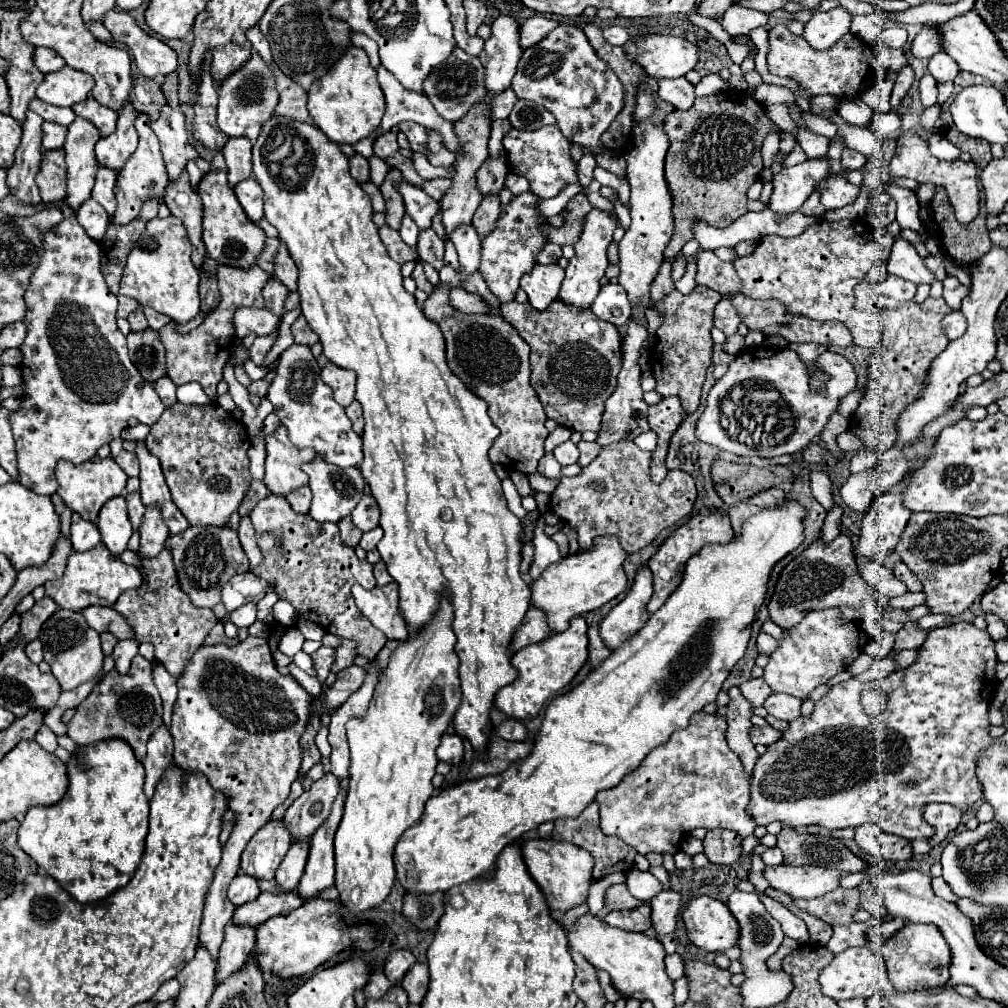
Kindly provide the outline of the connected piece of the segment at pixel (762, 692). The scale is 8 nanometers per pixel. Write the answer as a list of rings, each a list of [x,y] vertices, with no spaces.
[[[749,679],[749,681],[745,681],[743,685],[739,685],[739,689],[741,689],[743,697],[747,697],[747,701],[749,701],[753,707],[763,705],[765,699],[773,693],[763,679]]]

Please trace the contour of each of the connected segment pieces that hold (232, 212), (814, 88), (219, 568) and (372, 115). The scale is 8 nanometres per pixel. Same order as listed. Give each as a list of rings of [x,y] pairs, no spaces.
[[[209,171],[199,185],[199,197],[203,201],[203,241],[207,247],[207,255],[221,265],[249,269],[257,265],[257,257],[261,249],[265,249],[265,233],[263,229],[245,217],[233,187],[227,183],[227,171]]]
[[[775,25],[769,31],[769,45],[771,47],[769,47],[769,53],[767,53],[767,65],[771,65],[771,73],[775,73],[779,77],[791,77],[801,87],[805,87],[811,95],[833,95],[837,99],[857,99],[867,89],[871,89],[875,83],[879,83],[887,77],[887,69],[877,61],[873,47],[869,43],[861,41],[859,37],[855,37],[853,33],[847,33],[833,47],[829,47],[825,51],[815,51],[799,35],[793,35],[785,25]]]
[[[189,527],[183,533],[169,535],[165,541],[167,549],[173,555],[181,591],[189,595],[195,607],[213,609],[221,601],[221,585],[229,583],[237,573],[249,571],[249,559],[241,549],[237,531],[229,527]]]
[[[353,45],[333,65],[333,69],[309,89],[307,97],[307,109],[313,123],[329,137],[329,141],[339,145],[355,145],[357,141],[371,137],[379,129],[385,113],[385,99],[377,81],[377,71],[371,67],[365,51]]]

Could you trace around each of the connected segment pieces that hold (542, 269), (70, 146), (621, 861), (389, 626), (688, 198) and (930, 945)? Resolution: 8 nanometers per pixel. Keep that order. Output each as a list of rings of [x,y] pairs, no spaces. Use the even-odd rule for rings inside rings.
[[[537,263],[525,277],[521,277],[521,289],[529,295],[529,303],[543,311],[551,301],[557,299],[563,277],[565,273],[559,265]]]
[[[75,117],[69,125],[69,135],[65,141],[65,161],[67,161],[67,205],[79,209],[83,201],[91,197],[93,181],[97,175],[97,157],[95,145],[101,139],[95,125]]]
[[[597,801],[589,803],[581,815],[577,817],[565,817],[565,819],[557,819],[555,821],[555,835],[553,835],[555,841],[569,841],[585,851],[591,853],[593,861],[595,861],[595,867],[593,867],[593,877],[595,879],[603,879],[607,877],[609,873],[627,873],[633,869],[635,865],[635,855],[637,851],[629,845],[625,845],[619,837],[607,837],[603,835],[601,827],[599,827],[599,805]]]
[[[389,583],[365,591],[361,585],[353,585],[353,597],[359,611],[381,629],[387,639],[405,641],[409,637],[407,623],[399,615],[399,587]]]
[[[729,91],[719,95],[697,97],[693,107],[687,111],[673,111],[665,117],[665,131],[669,135],[669,151],[665,159],[665,179],[669,183],[673,195],[673,215],[675,215],[675,231],[665,249],[665,257],[677,257],[681,247],[693,239],[693,223],[705,221],[717,229],[725,229],[735,223],[741,215],[747,213],[747,189],[759,179],[763,169],[761,147],[765,135],[771,131],[783,133],[767,115],[767,107],[755,101],[749,93]]]
[[[907,923],[895,933],[895,937],[889,937],[889,941],[881,947],[881,955],[889,969],[889,981],[897,991],[921,991],[927,987],[945,985],[949,979],[951,949],[935,925]]]

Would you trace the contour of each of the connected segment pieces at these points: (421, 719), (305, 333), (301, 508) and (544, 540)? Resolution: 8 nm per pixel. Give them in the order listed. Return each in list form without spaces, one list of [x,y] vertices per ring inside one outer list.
[[[443,599],[435,619],[419,635],[411,635],[403,645],[393,651],[389,665],[379,679],[379,685],[375,687],[375,695],[367,709],[367,715],[363,719],[351,719],[347,725],[351,767],[343,819],[335,833],[335,887],[341,895],[343,907],[347,907],[349,913],[369,911],[373,907],[379,907],[387,899],[395,883],[393,847],[405,829],[421,821],[425,801],[435,793],[431,785],[437,767],[435,749],[461,703],[457,673],[459,657],[453,651],[455,633],[451,629],[451,621],[453,609]]]
[[[303,315],[295,319],[295,323],[291,325],[291,333],[295,337],[295,343],[299,343],[299,345],[309,345],[311,347],[311,345],[315,345],[319,341],[319,337],[309,329]]]
[[[305,485],[303,489],[297,489],[295,493],[291,493],[289,497],[287,497],[287,501],[289,501],[289,505],[297,511],[297,513],[309,513],[309,505],[311,505],[311,489]]]
[[[541,513],[539,521],[537,521],[537,527],[535,527],[535,537],[533,537],[533,545],[535,545],[535,561],[531,565],[531,579],[535,577],[541,577],[541,573],[547,569],[547,565],[553,565],[557,561],[561,561],[561,553],[559,553],[559,547],[555,545],[555,541],[551,537],[545,535],[545,513]]]

